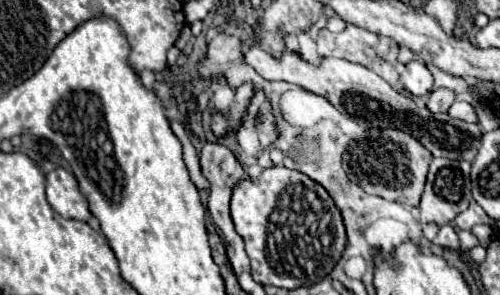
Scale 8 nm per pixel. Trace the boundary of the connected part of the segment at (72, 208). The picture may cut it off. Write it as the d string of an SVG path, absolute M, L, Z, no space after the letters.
M55 168L47 174L47 202L63 218L75 218L81 222L91 218L87 198L79 192L75 176L63 168Z

